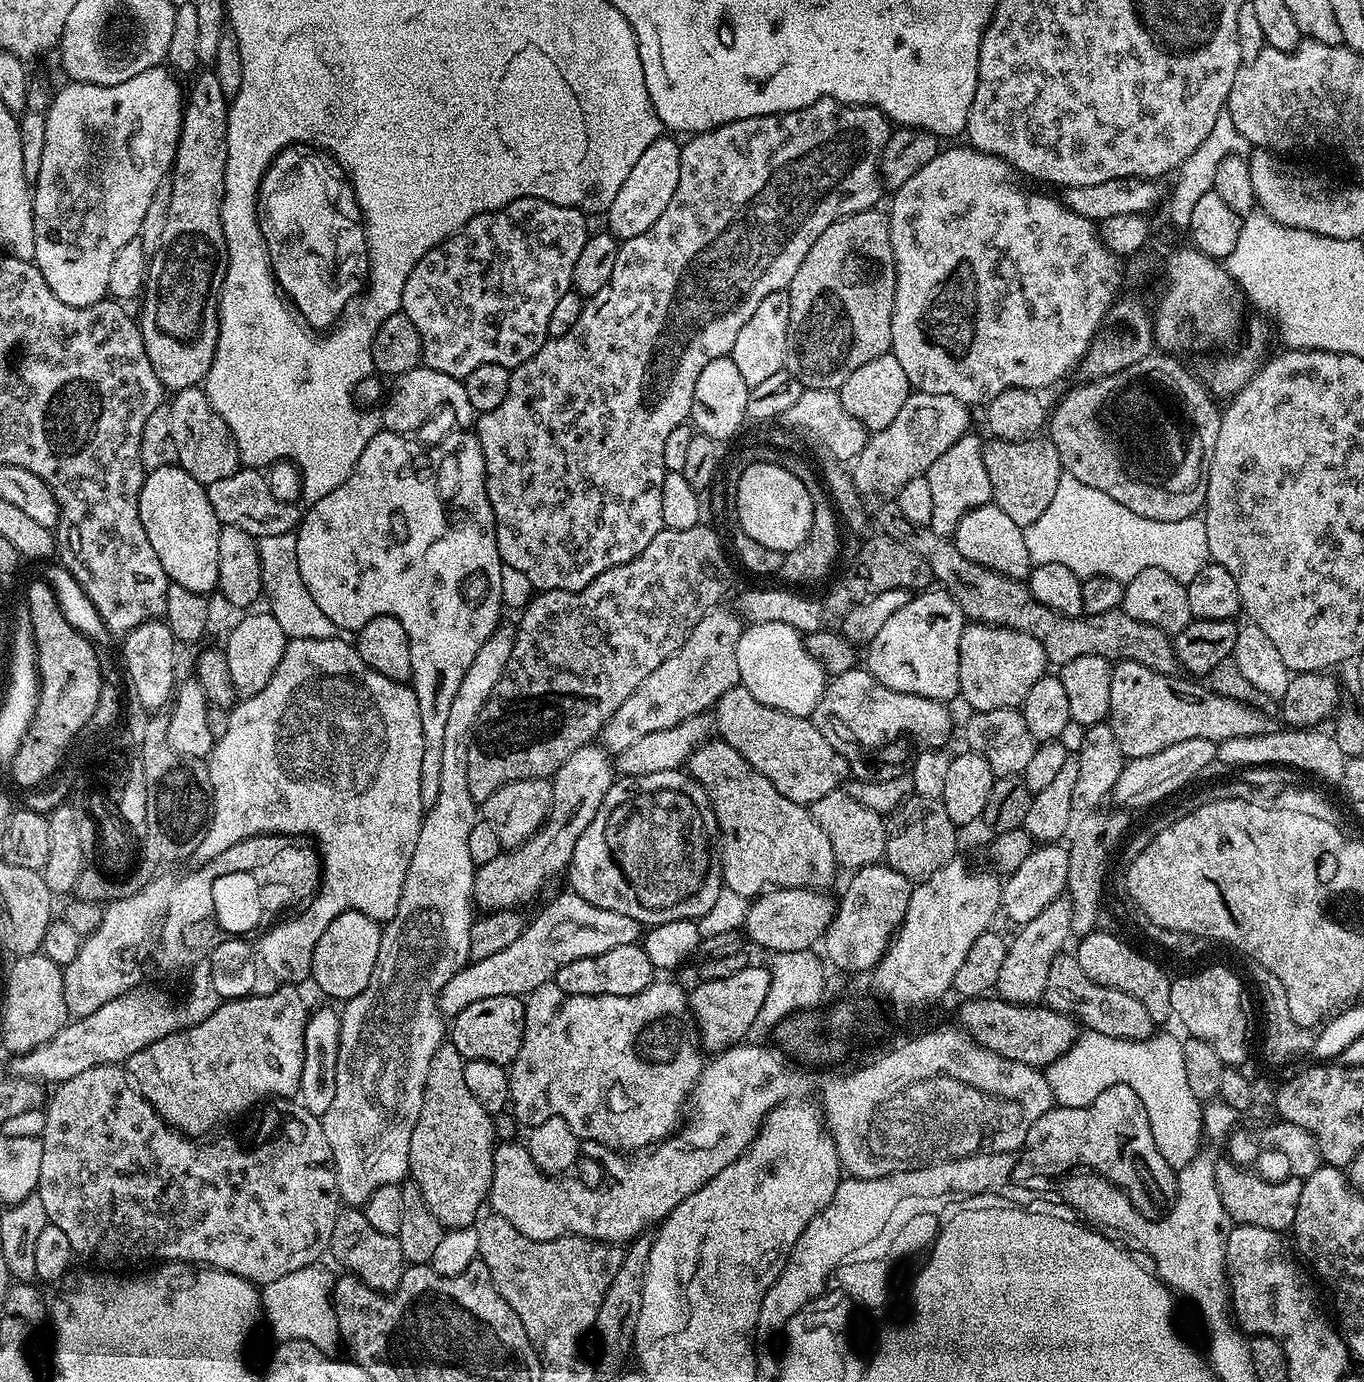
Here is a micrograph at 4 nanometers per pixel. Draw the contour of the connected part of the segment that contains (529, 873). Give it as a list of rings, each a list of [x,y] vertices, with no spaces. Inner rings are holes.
[[[591,744],[571,754],[551,777],[551,810],[543,827],[516,849],[502,850],[498,858],[479,865],[476,869],[472,898],[481,913],[515,909],[520,902],[538,893],[542,884],[560,875],[572,862],[574,846],[582,831],[593,821],[602,799],[615,783],[616,770],[603,747]]]

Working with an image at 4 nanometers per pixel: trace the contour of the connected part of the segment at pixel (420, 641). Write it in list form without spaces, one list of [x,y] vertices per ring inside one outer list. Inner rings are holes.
[[[377,430],[374,438],[366,442],[366,450],[362,450],[354,470],[348,473],[346,482],[342,482],[338,490],[330,490],[326,498],[315,501],[309,507],[312,509],[303,513],[295,534],[298,546],[298,574],[302,574],[302,582],[306,582],[306,590],[310,590],[310,598],[318,602],[318,610],[322,610],[322,614],[326,614],[326,618],[330,618],[334,626],[338,626],[345,633],[355,634],[362,626],[366,626],[366,622],[370,622],[370,618],[393,616],[398,618],[398,622],[402,622],[402,630],[406,630],[410,638],[410,662],[412,663],[410,686],[415,690],[418,698],[418,710],[422,718],[422,734],[424,735],[420,793],[425,802],[431,802],[438,798],[438,781],[440,781],[442,771],[442,738],[446,735],[446,722],[450,718],[450,705],[454,702],[454,694],[458,694],[458,686],[462,686],[462,678],[466,670],[470,670],[470,664],[477,657],[478,650],[482,650],[485,642],[502,624],[500,603],[504,600],[506,565],[501,560],[498,550],[496,519],[486,490],[487,474],[484,472],[484,455],[475,431],[452,431],[441,444],[432,447],[421,446],[412,440],[411,444],[410,440],[407,435]]]

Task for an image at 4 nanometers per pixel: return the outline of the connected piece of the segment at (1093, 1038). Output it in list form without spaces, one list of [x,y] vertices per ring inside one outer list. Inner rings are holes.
[[[1084,1030],[1077,1035],[1066,1054],[1059,1056],[1053,1064],[1046,1069],[1048,1085],[1052,1091],[1052,1099],[1061,1108],[1077,1108],[1087,1106],[1106,1090],[1115,1084],[1125,1084],[1142,1098],[1142,1106],[1146,1106],[1146,1114],[1150,1118],[1150,1130],[1154,1134],[1156,1149],[1166,1158],[1171,1168],[1185,1168],[1190,1161],[1202,1150],[1202,1137],[1204,1136],[1204,1109],[1202,1102],[1194,1098],[1190,1091],[1190,1082],[1186,1082],[1186,1062],[1182,1062],[1182,1040],[1181,1037],[1171,1036],[1164,1032],[1153,1034],[1145,1040],[1123,1040],[1106,1034],[1098,1034],[1091,1030]]]

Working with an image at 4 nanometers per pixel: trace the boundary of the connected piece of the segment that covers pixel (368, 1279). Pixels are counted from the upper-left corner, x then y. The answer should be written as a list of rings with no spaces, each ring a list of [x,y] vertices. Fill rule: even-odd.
[[[356,1206],[345,1207],[337,1214],[330,1256],[344,1267],[341,1269],[345,1273],[356,1276],[375,1292],[385,1294],[392,1293],[398,1286],[398,1282],[402,1282],[402,1274],[406,1267],[398,1236],[382,1234],[379,1230],[374,1230],[374,1226],[366,1222],[364,1211]]]

